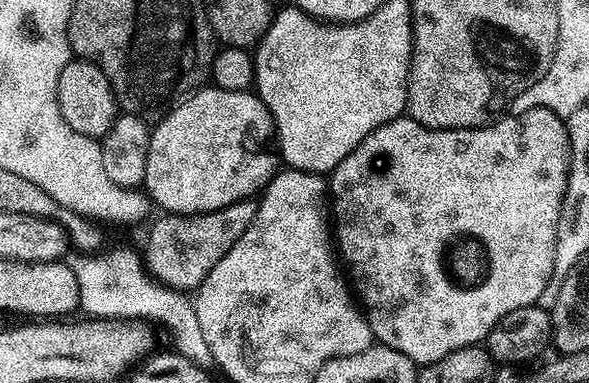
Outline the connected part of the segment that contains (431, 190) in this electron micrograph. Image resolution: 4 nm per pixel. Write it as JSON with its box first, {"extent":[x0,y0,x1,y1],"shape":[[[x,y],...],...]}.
{"extent":[328,108,570,366],"shape":[[[533,108],[519,116],[506,114],[492,124],[485,124],[483,128],[426,128],[403,114],[397,120],[372,130],[372,134],[368,134],[368,138],[364,138],[364,142],[360,142],[360,146],[356,146],[356,150],[352,150],[352,154],[337,164],[328,176],[328,208],[334,211],[332,236],[336,241],[336,252],[341,263],[350,267],[348,284],[356,293],[371,337],[381,347],[396,350],[413,360],[415,365],[425,366],[461,348],[481,345],[492,326],[496,326],[504,314],[537,304],[540,290],[548,286],[552,274],[556,226],[560,218],[560,206],[564,202],[569,165],[570,143],[566,121],[547,108]]]}

